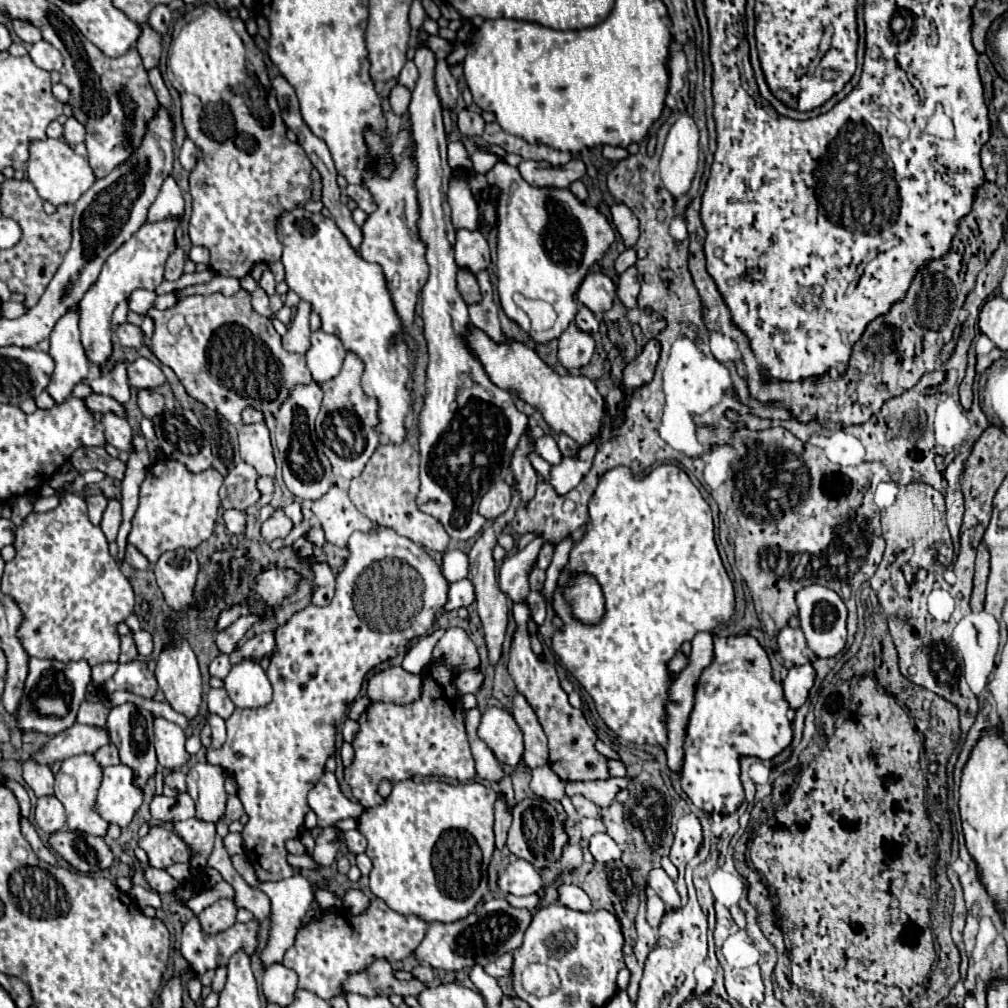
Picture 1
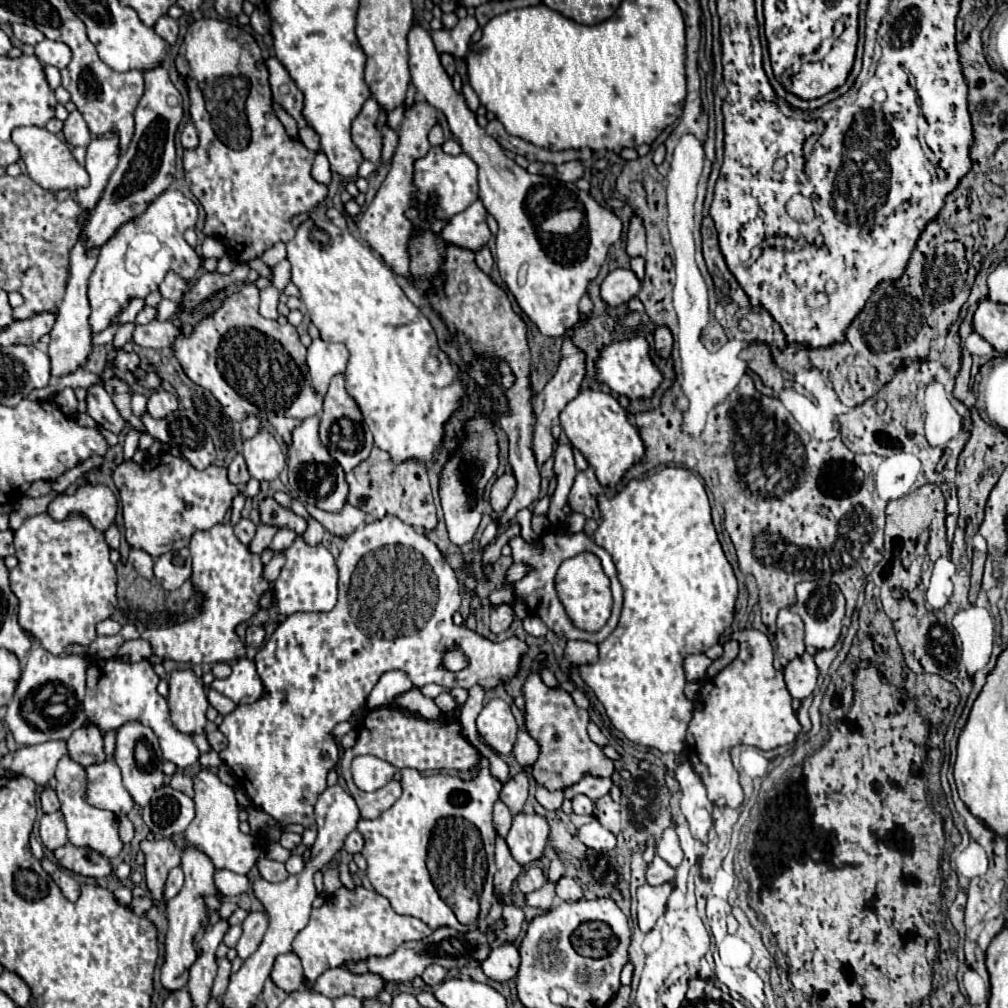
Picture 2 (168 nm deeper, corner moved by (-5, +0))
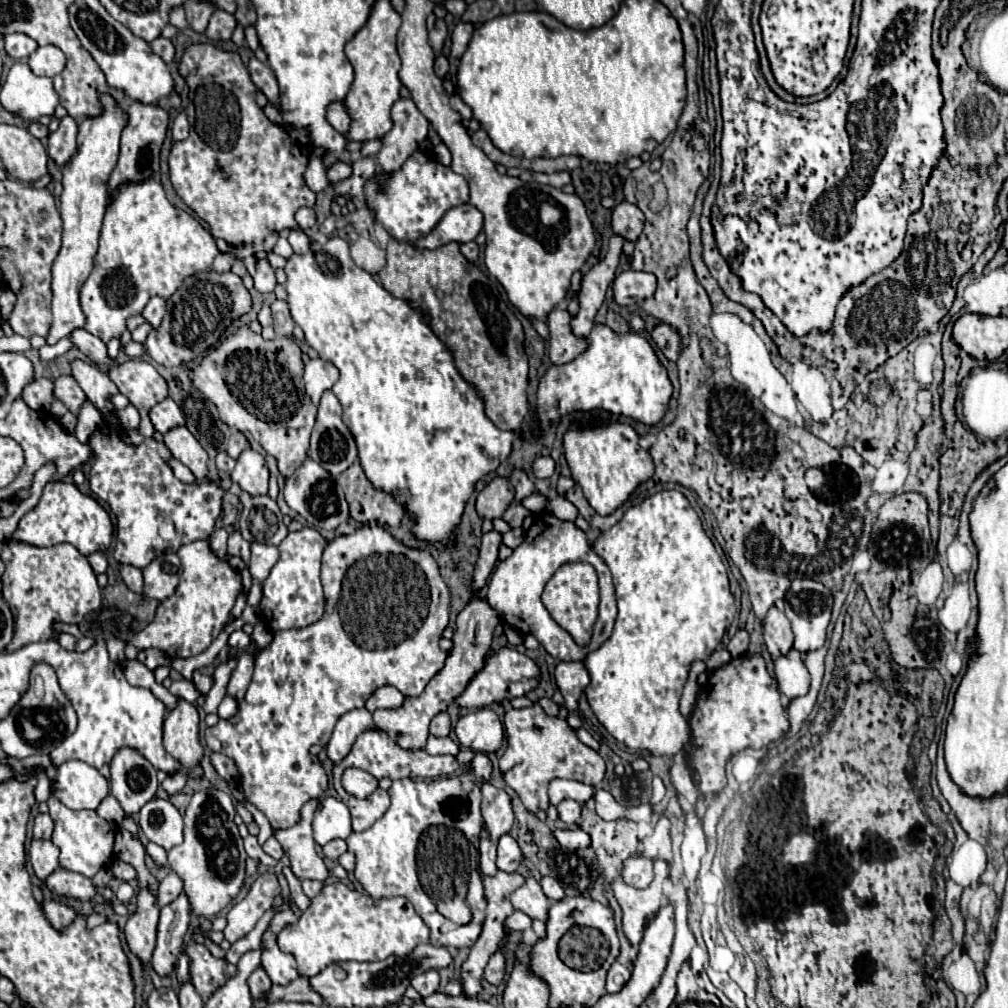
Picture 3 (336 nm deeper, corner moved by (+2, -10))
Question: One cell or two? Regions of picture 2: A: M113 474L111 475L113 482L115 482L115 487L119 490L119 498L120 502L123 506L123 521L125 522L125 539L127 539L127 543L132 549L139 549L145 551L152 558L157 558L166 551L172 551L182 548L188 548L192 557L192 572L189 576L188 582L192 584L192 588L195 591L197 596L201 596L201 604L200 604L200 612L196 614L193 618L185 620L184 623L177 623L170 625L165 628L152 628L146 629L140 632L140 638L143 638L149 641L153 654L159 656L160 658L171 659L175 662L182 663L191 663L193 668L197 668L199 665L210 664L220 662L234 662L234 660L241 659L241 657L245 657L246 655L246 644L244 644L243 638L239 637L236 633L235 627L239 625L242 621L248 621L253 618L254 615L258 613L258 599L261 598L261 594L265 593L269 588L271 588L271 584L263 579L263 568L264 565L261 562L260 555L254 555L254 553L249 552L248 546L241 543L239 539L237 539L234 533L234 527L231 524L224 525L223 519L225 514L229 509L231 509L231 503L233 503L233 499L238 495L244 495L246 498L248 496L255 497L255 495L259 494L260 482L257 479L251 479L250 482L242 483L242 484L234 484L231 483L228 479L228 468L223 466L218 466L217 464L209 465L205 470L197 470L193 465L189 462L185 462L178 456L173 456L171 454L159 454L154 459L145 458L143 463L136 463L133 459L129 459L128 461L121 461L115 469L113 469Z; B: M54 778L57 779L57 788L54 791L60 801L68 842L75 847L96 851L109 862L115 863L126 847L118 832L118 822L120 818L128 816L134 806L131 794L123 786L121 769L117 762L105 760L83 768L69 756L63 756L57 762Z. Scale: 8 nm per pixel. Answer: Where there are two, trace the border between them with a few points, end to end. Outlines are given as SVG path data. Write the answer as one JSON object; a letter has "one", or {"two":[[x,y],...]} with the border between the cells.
{"A":{"two":[[221,522],[217,522],[206,529],[197,530],[190,537],[188,547]]},"B":{"two":[[84,768],[84,800],[95,807],[109,810],[118,819]]}}

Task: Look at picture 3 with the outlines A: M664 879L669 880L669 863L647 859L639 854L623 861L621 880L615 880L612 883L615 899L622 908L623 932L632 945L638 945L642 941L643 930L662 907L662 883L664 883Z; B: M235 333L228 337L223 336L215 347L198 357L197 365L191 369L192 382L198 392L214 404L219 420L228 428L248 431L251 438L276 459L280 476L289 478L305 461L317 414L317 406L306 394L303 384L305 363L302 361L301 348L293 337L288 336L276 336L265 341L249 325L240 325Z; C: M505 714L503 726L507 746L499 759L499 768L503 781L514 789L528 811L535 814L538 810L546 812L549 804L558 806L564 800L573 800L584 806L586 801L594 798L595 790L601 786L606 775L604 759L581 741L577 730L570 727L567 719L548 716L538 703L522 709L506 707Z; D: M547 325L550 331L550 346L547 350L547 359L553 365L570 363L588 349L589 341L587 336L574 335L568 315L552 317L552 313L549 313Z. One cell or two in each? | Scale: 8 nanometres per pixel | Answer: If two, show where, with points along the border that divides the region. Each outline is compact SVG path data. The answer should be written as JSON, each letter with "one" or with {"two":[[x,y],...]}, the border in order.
{"A":{"two":[[653,860],[654,876],[645,888],[636,888],[621,880]]},"B":"one","C":{"two":[[595,789],[580,780],[554,778],[546,792],[549,803]]},"D":"one"}

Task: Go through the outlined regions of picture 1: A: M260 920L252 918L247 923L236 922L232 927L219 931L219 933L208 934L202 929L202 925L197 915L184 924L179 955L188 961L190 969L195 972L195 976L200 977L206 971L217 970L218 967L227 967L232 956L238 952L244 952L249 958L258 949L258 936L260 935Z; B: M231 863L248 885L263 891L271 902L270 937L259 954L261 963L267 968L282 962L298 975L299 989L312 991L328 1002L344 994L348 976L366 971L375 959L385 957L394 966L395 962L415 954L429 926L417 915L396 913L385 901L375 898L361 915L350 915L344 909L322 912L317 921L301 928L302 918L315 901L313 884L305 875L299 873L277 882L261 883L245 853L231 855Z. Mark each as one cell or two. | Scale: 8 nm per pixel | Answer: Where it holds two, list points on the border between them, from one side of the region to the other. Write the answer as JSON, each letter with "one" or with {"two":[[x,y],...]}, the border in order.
{"A":"one","B":{"two":[[300,927],[294,941],[285,951],[282,961]]}}

